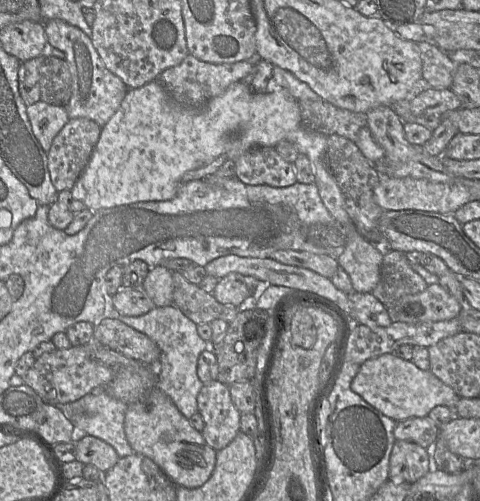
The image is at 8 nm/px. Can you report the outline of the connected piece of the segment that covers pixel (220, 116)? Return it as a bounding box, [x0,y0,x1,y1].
[70,81,384,293]

